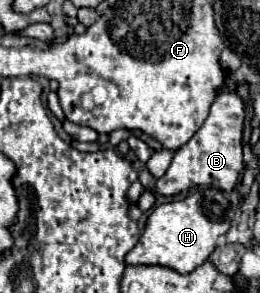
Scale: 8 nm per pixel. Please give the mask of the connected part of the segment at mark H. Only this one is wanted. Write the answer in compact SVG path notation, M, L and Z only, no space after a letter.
M197 189L185 199L157 205L147 219L147 227L139 243L127 253L125 261L129 265L161 265L175 269L179 273L191 273L195 267L203 265L213 249L217 239L225 235L231 227L231 205L219 189Z

